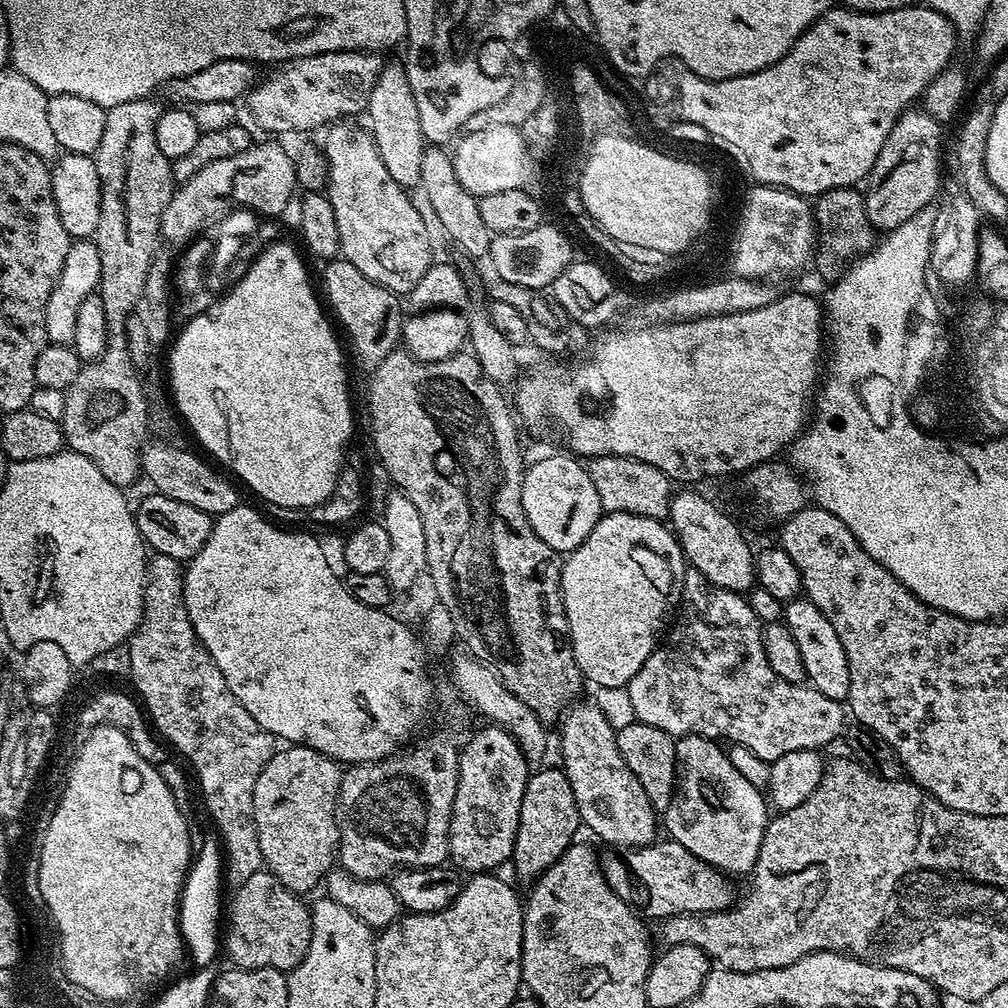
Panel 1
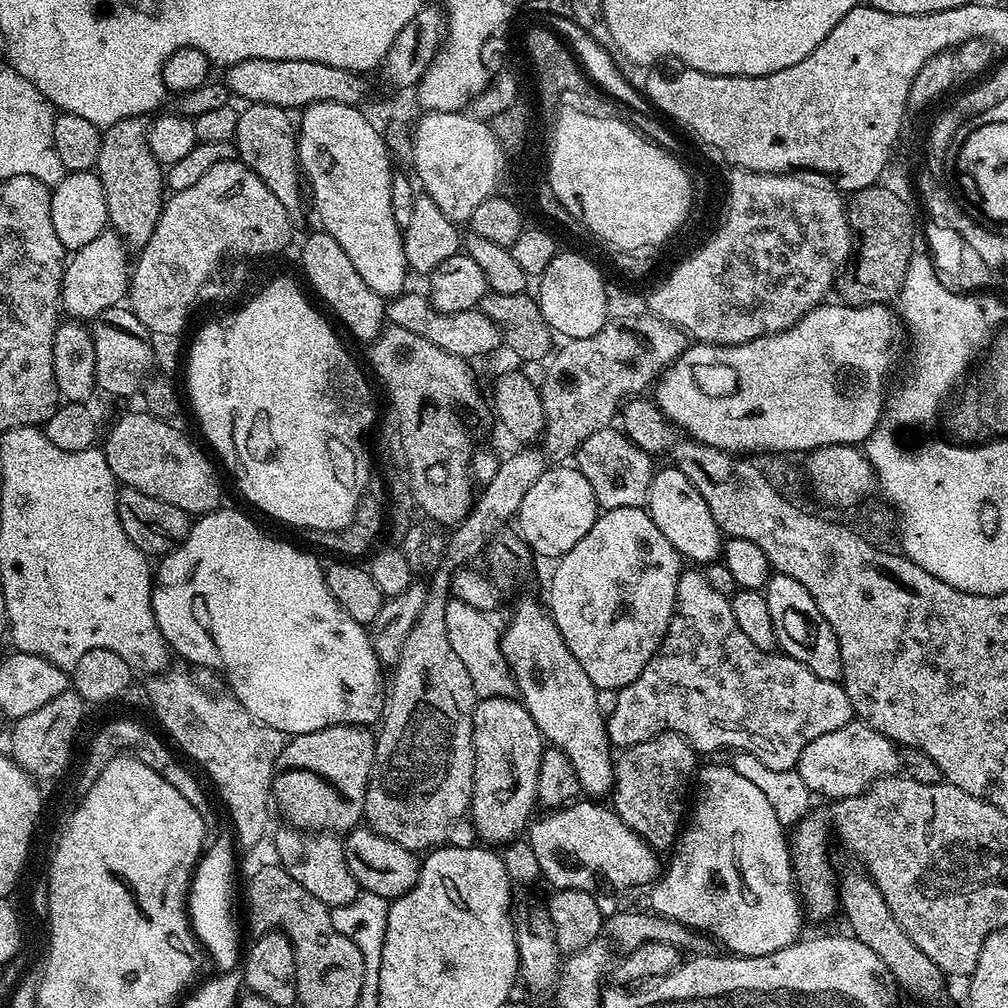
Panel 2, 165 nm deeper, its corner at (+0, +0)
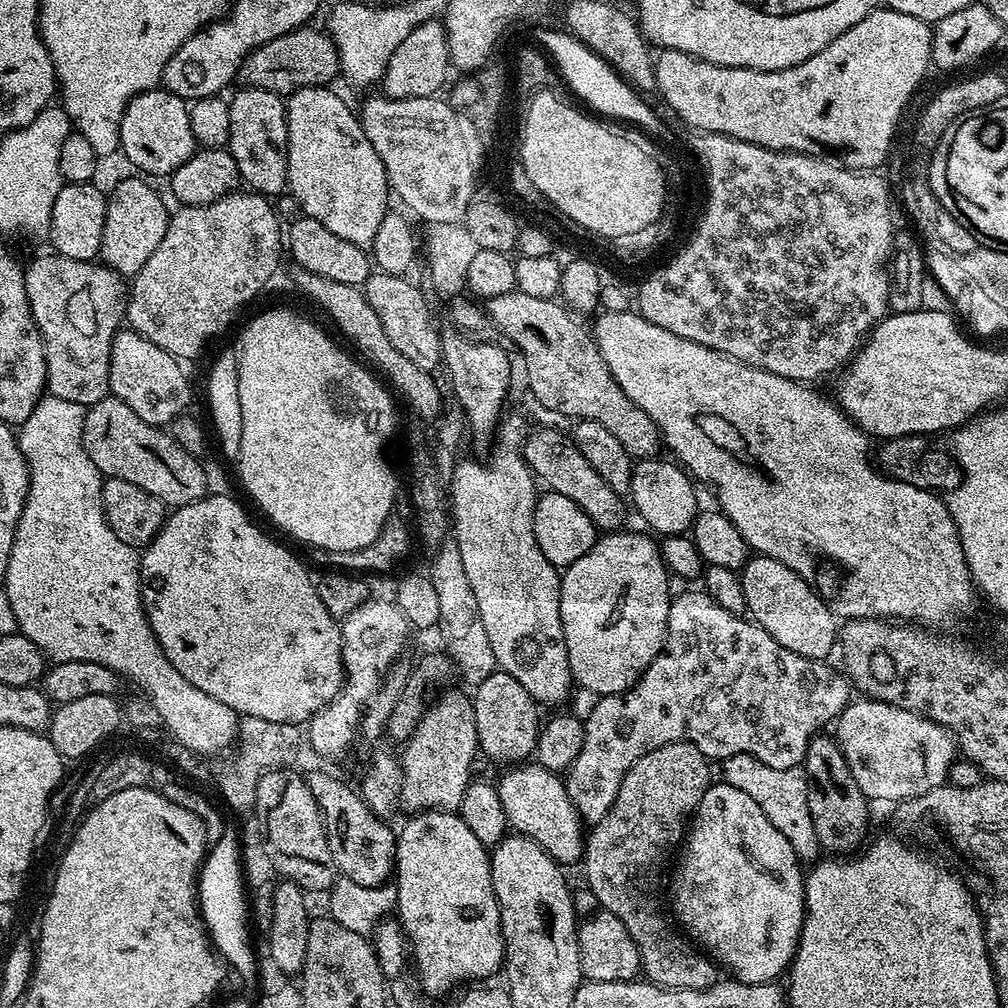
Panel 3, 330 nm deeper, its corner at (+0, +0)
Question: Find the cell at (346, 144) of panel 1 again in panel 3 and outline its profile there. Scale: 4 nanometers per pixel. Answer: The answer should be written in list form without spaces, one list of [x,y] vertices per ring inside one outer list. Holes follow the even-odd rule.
[[[331,87],[299,88],[287,97],[288,109],[288,187],[287,191],[300,203],[301,213],[326,226],[330,234],[346,238],[361,246],[371,245],[382,218],[390,211],[390,185],[382,166],[382,158],[370,146],[360,117]]]

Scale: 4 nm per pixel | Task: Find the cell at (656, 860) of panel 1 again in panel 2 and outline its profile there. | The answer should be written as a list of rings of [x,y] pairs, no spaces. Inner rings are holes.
[[[577,798],[563,808],[554,808],[537,815],[529,823],[526,829],[526,839],[530,850],[534,850],[534,858],[538,858],[540,875],[546,881],[549,880],[556,890],[569,888],[570,890],[582,890],[595,893],[596,887],[617,888],[620,892],[628,892],[631,888],[647,889],[661,875],[662,860],[658,857],[657,849],[650,847],[618,814],[611,806],[604,802],[597,802],[592,798]]]

